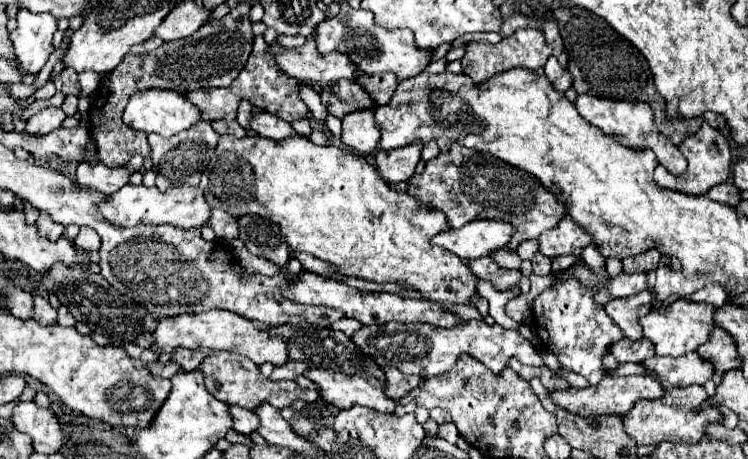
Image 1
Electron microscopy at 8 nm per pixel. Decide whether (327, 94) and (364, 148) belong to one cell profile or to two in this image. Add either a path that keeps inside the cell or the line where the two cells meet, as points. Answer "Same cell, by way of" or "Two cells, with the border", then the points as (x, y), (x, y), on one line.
Two cells, with the border (342, 120), (346, 115), (348, 115), (348, 113), (363, 111), (366, 109), (375, 110)

